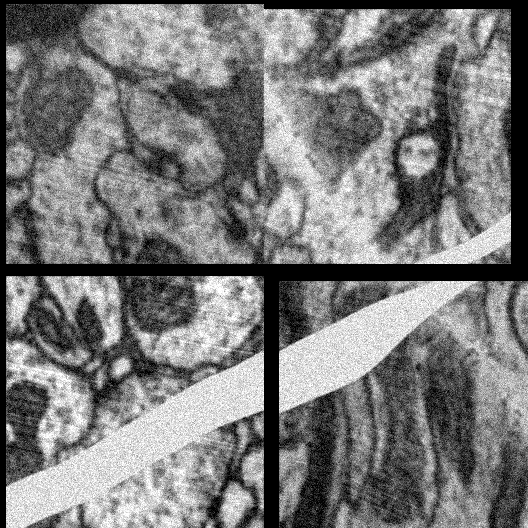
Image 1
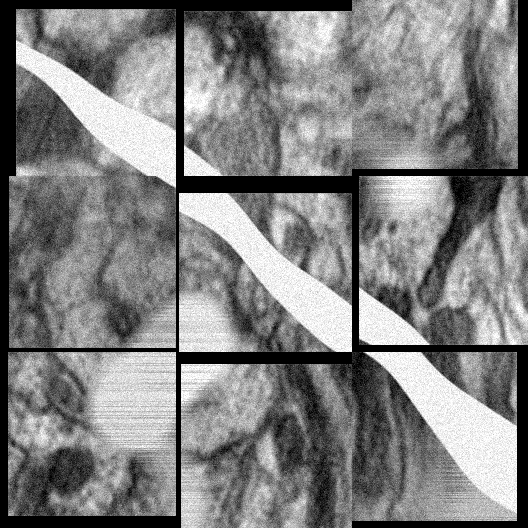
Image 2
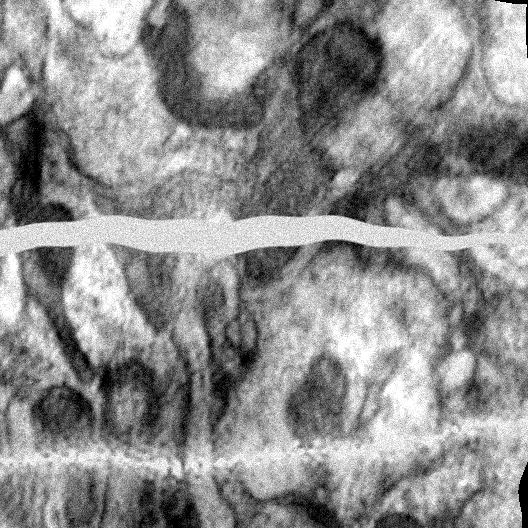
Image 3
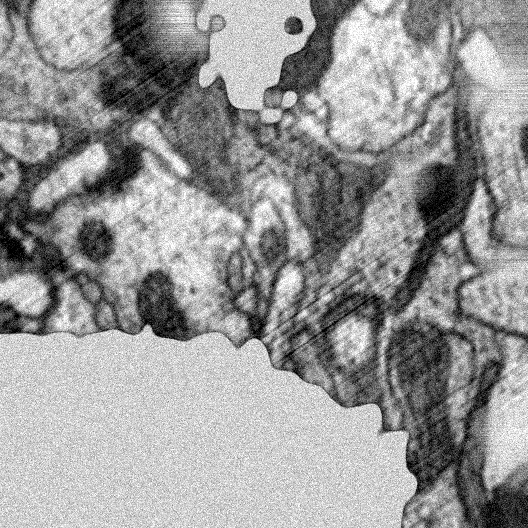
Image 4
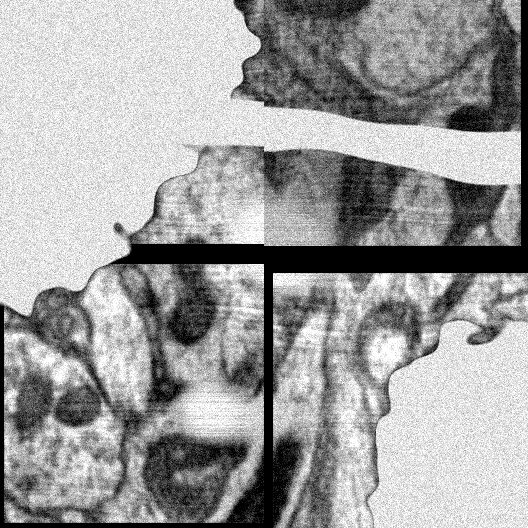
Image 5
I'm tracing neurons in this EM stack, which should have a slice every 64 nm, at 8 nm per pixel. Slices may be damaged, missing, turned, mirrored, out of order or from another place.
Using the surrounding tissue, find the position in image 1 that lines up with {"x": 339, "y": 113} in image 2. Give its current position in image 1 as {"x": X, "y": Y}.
{"x": 292, "y": 63}

